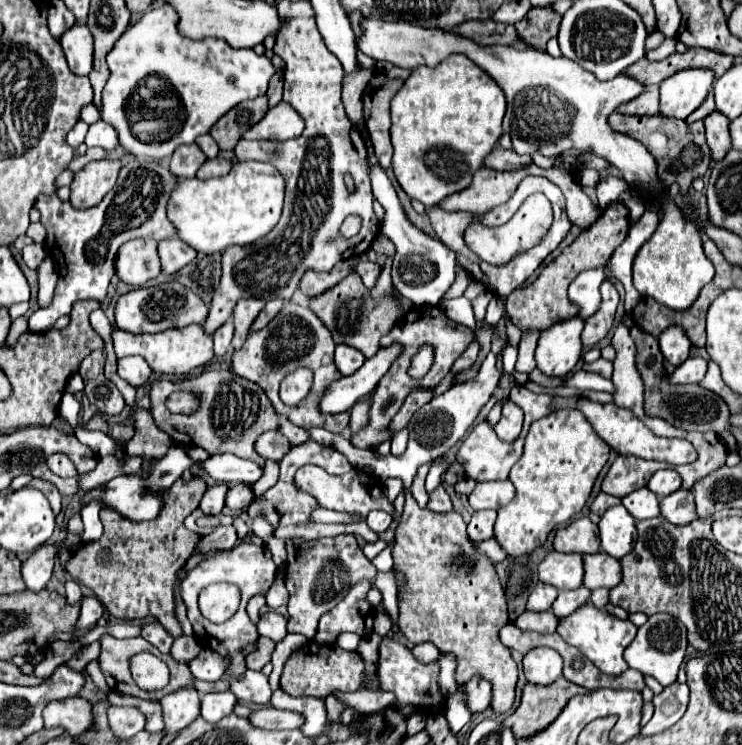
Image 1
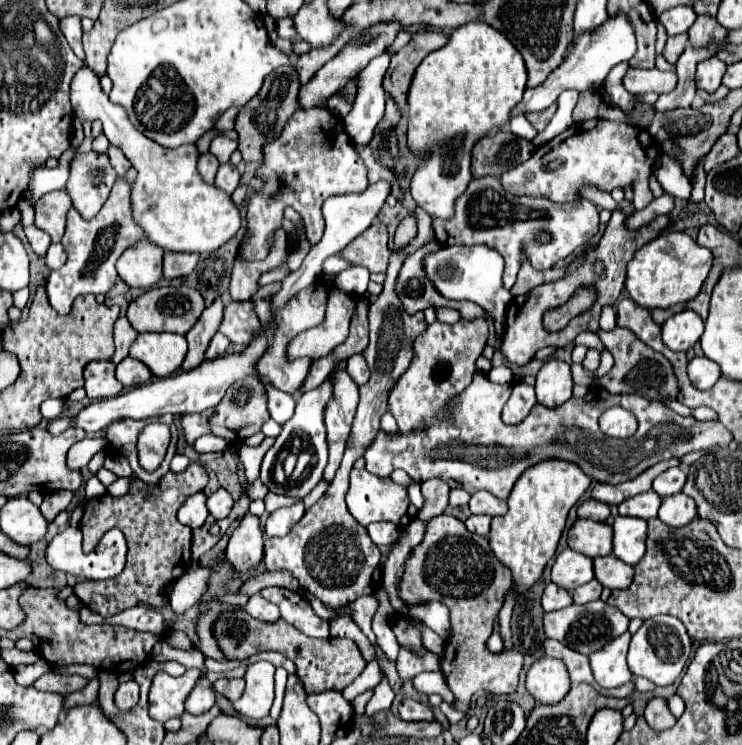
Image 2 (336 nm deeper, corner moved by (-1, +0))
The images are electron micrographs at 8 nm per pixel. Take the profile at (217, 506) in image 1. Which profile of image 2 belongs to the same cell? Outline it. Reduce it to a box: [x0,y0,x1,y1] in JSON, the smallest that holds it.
[179,493,209,529]

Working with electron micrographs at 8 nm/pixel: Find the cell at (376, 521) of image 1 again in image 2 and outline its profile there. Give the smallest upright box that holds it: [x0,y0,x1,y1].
[367,521,399,545]

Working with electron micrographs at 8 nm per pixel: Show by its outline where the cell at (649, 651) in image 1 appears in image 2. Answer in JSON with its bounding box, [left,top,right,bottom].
[627,615,691,687]

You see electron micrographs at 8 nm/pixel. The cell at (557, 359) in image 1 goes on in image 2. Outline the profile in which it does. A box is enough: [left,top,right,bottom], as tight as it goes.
[535,359,573,407]

